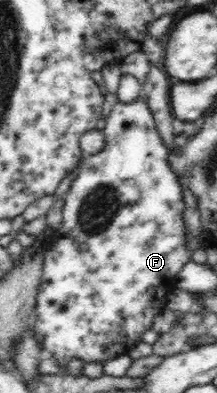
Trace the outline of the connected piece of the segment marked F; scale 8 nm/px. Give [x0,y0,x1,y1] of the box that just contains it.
[33,95,191,373]

